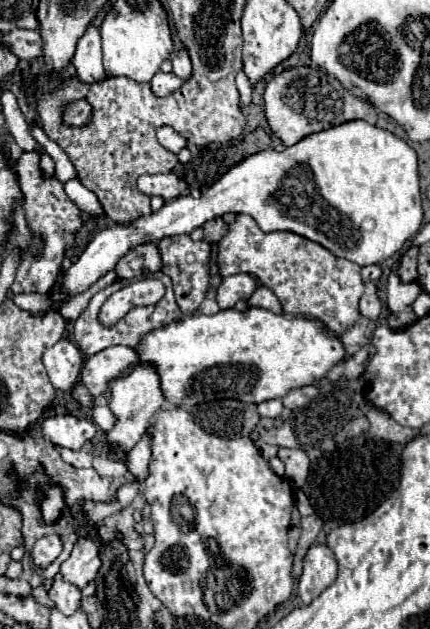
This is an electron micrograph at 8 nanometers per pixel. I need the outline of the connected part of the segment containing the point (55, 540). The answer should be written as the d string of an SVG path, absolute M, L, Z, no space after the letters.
M45 535L45 537L37 539L37 543L35 543L33 551L31 551L31 557L33 557L35 567L45 569L59 557L61 551L63 551L61 537L59 535Z

